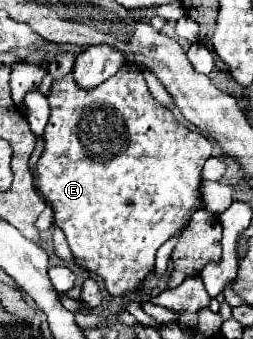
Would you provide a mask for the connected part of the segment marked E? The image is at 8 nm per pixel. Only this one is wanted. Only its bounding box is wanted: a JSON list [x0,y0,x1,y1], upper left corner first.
[35,67,211,295]

